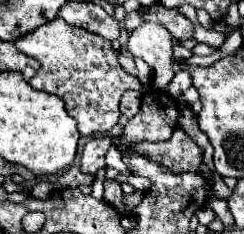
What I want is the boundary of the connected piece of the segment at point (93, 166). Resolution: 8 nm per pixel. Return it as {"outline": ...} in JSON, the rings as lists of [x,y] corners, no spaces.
{"outline":[[[107,136],[107,138],[89,140],[87,146],[83,148],[81,172],[95,176],[97,170],[101,170],[101,168],[105,166],[105,152],[107,152],[107,148],[109,148],[111,144],[119,144],[119,138],[113,140],[113,136]]]}

